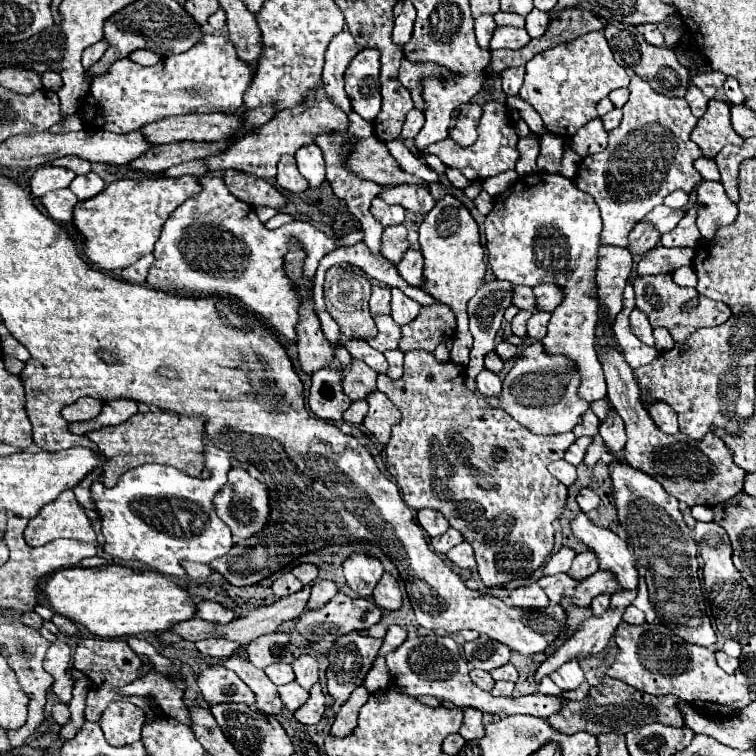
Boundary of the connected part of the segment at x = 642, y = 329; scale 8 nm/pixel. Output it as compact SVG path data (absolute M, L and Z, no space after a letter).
M634 309L630 313L630 327L632 327L632 333L646 345L654 345L654 337L652 337L652 325L648 323L648 319L644 317L644 313L640 309Z

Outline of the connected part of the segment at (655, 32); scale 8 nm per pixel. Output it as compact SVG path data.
M644 25L644 39L654 45L654 47L662 47L664 45L664 37L662 37L662 31L658 25Z

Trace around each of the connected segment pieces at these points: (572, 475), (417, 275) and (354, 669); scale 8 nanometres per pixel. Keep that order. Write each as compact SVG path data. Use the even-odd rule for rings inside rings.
M564 459L550 463L550 465L548 465L548 471L550 471L560 483L564 483L566 487L570 487L570 485L576 481L576 467L574 467L572 463L564 461Z
M408 249L402 257L402 261L396 265L402 279L408 281L410 285L422 285L424 283L422 267L424 267L424 259L422 259L422 253L416 249Z
M358 631L348 633L334 643L328 653L330 667L326 675L328 693L336 703L344 705L350 699L350 693L364 683L364 677L372 669L380 647L380 639L362 637Z

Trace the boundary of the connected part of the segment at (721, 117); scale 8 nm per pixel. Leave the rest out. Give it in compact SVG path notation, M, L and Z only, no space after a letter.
M710 99L708 111L700 117L690 139L702 149L702 155L714 159L726 145L742 145L744 139L734 133L730 123L730 103Z

